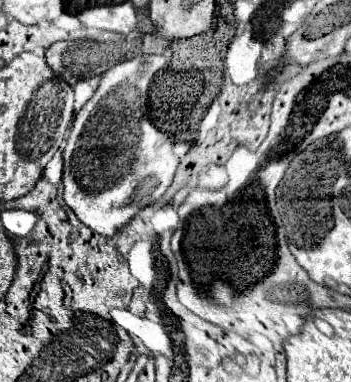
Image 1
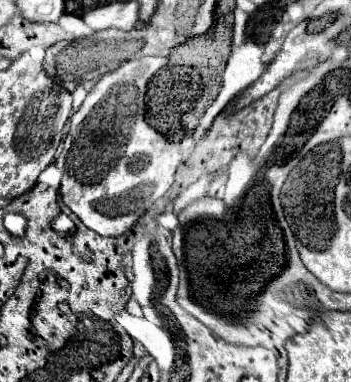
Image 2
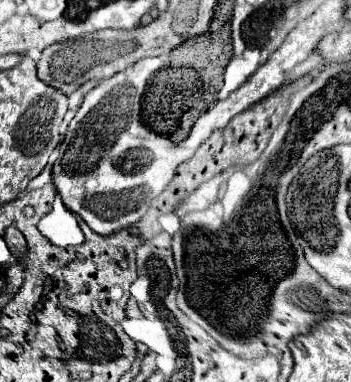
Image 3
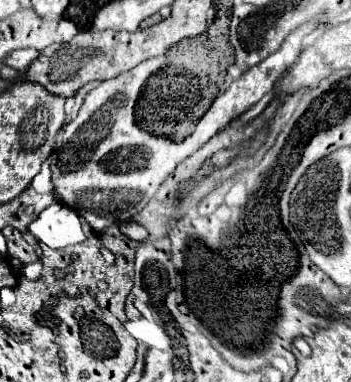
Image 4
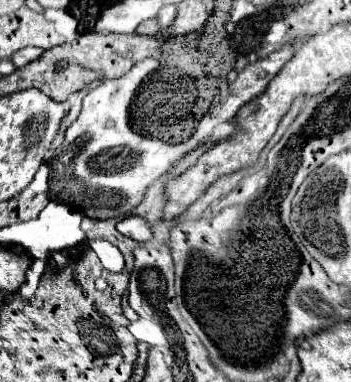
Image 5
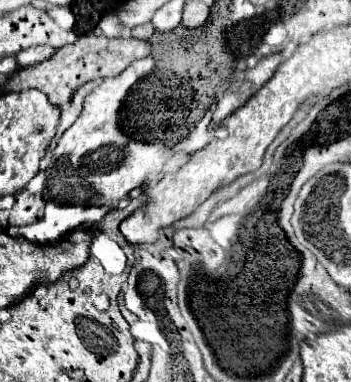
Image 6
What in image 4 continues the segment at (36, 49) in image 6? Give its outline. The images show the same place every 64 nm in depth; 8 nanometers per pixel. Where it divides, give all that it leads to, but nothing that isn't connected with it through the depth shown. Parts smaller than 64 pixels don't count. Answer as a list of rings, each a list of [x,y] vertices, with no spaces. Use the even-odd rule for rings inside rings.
[[[22,48],[22,50],[16,50],[16,52],[8,54],[8,56],[4,58],[4,64],[12,66],[12,68],[16,68],[16,70],[24,70],[24,68],[26,68],[26,66],[36,58],[36,56],[38,56],[36,50]]]

